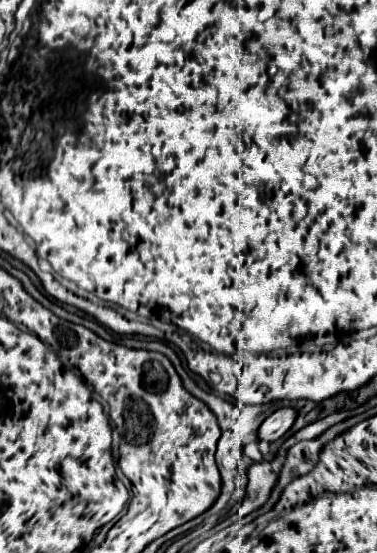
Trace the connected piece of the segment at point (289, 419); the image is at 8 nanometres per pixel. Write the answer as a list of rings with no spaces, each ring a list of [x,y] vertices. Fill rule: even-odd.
[[[283,407],[283,409],[277,409],[273,415],[269,415],[263,425],[259,427],[259,439],[261,441],[267,441],[267,443],[273,443],[277,441],[279,437],[283,437],[291,425],[295,421],[295,411],[291,407]]]

